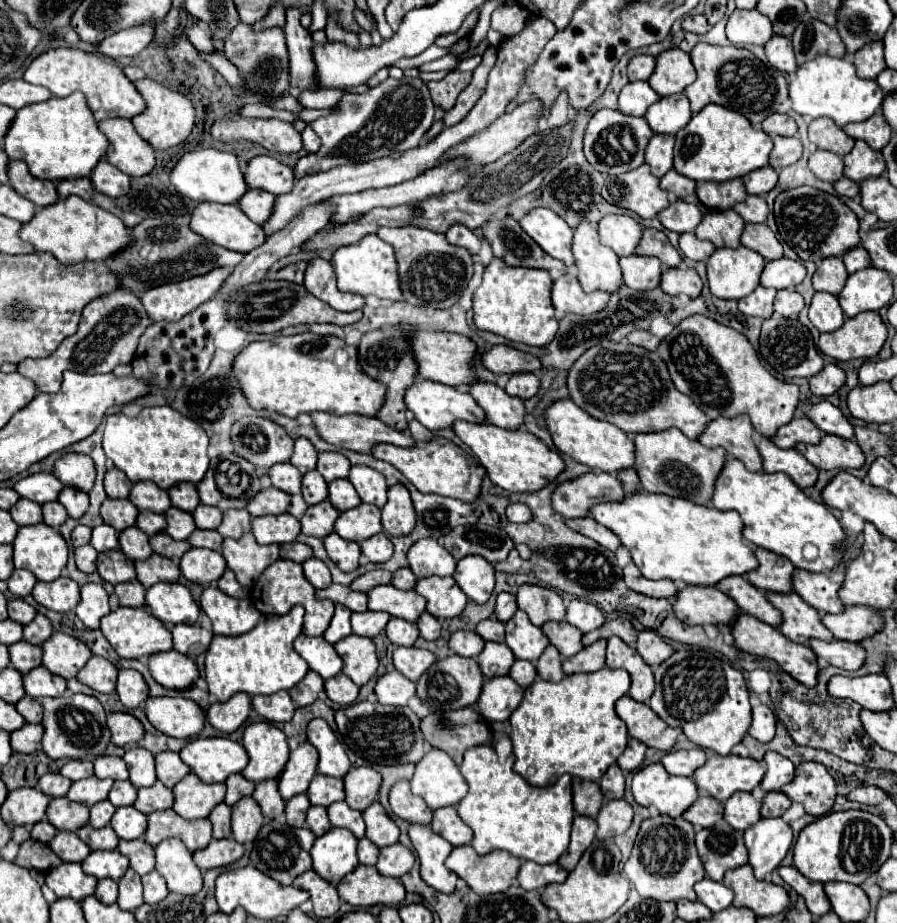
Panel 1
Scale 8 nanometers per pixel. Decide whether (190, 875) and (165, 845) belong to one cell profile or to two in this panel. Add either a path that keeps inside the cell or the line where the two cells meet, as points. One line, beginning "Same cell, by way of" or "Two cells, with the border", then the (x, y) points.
Same cell, by way of (179, 859)

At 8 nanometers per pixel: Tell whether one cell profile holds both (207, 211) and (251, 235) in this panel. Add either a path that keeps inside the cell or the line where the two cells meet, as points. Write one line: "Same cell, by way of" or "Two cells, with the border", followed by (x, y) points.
Same cell, by way of (229, 222)

